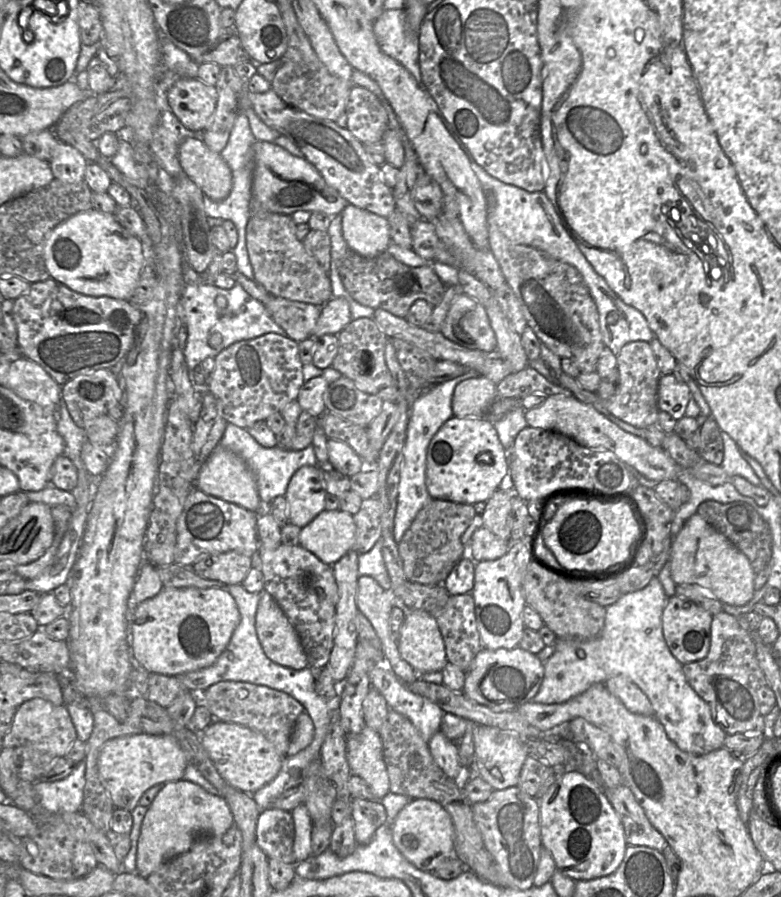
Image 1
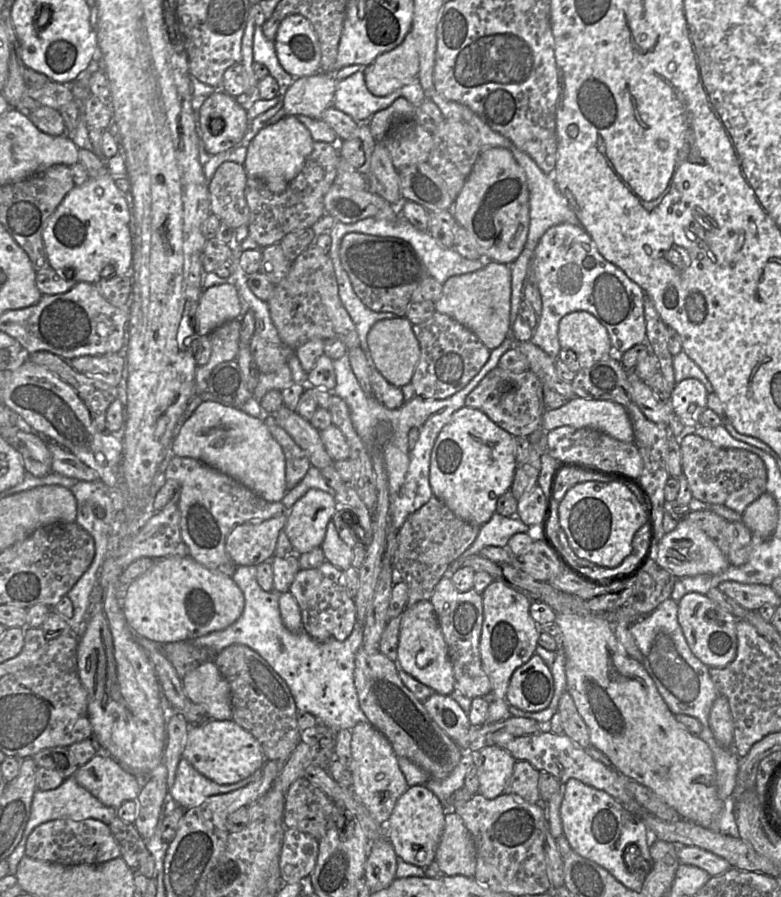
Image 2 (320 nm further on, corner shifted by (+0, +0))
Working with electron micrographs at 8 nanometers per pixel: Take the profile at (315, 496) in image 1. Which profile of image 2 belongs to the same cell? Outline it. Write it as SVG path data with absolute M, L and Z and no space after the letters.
M310 489L286 511L284 530L296 555L321 547L335 510L336 500L331 493Z

